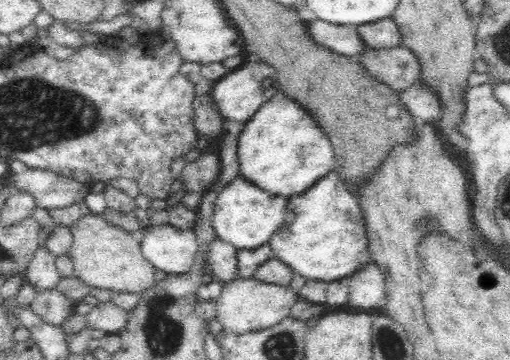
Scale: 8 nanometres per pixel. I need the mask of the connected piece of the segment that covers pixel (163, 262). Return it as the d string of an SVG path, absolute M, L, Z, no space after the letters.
M170 223L150 225L139 240L144 258L167 275L188 272L196 260L198 245L193 229L182 230Z

